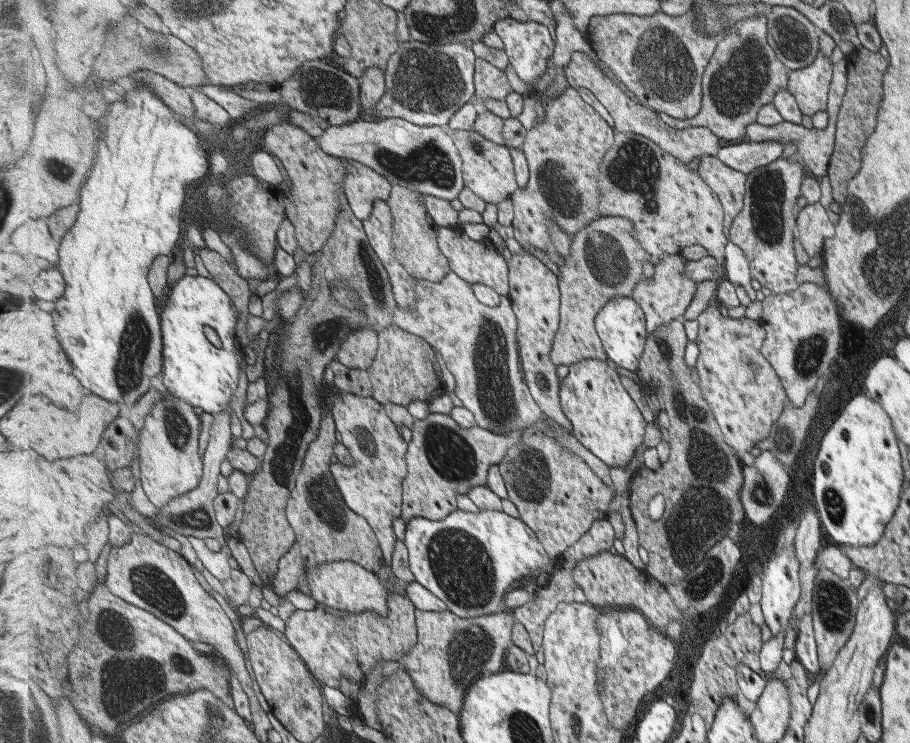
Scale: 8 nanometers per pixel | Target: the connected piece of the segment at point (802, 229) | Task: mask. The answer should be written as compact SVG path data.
M820 203L796 210L794 238L799 240L809 257L823 251L823 242L833 236L834 219L828 217Z

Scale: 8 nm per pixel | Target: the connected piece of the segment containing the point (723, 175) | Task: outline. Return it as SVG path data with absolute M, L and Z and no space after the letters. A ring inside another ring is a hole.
M703 155L699 159L697 174L718 196L723 210L723 232L730 230L730 224L743 206L746 175L725 166L716 156Z

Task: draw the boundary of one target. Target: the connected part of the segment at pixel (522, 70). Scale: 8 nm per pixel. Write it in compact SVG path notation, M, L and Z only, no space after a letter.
M506 17L497 20L493 28L505 41L506 48L504 51L508 56L509 66L515 70L519 78L531 85L547 72L549 58L553 58L556 49L551 30L547 26L531 20L523 23L511 17Z

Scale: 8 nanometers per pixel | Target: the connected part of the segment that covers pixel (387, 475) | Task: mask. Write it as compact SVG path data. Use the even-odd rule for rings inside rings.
M330 387L326 392L326 402L331 401L331 416L335 420L335 428L341 437L341 444L345 446L351 454L355 457L356 464L351 467L341 462L333 463L331 466L332 474L335 481L342 492L346 503L360 515L363 515L374 528L378 536L380 547L382 548L385 564L391 565L393 554L398 540L395 538L393 532L393 520L402 516L404 488L403 482L407 477L407 449L409 449L409 442L403 439L397 427L391 418L387 416L385 407L382 403L374 400L373 397L359 396L347 391L335 391Z

